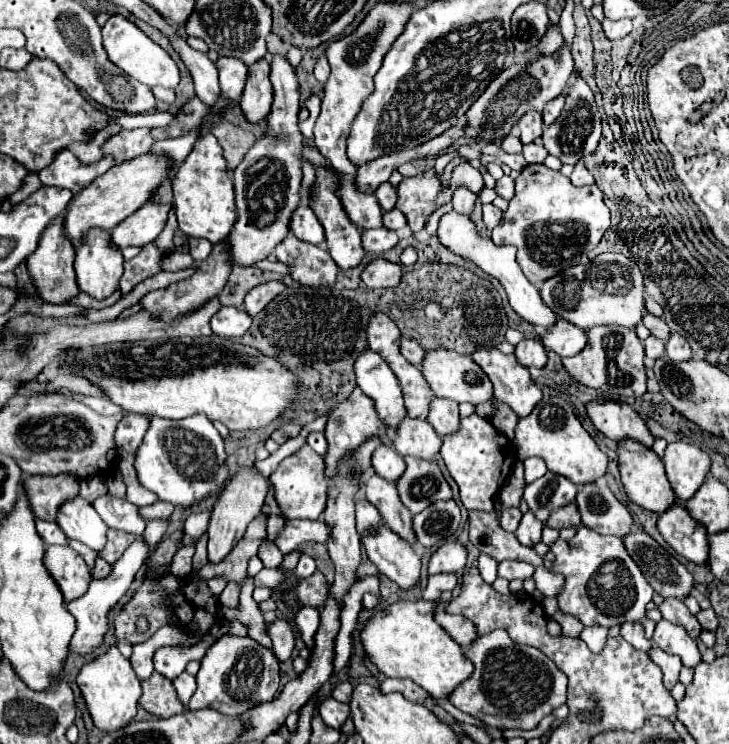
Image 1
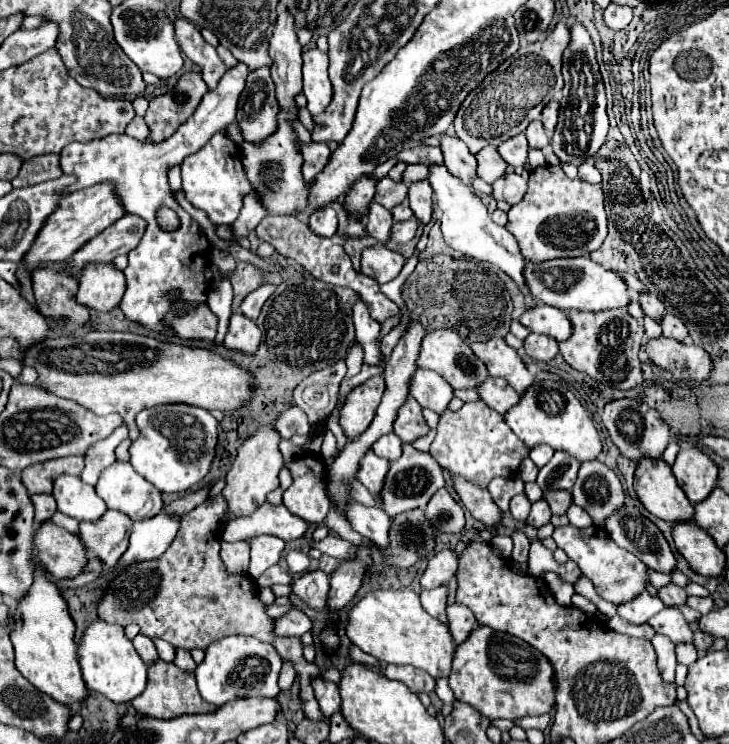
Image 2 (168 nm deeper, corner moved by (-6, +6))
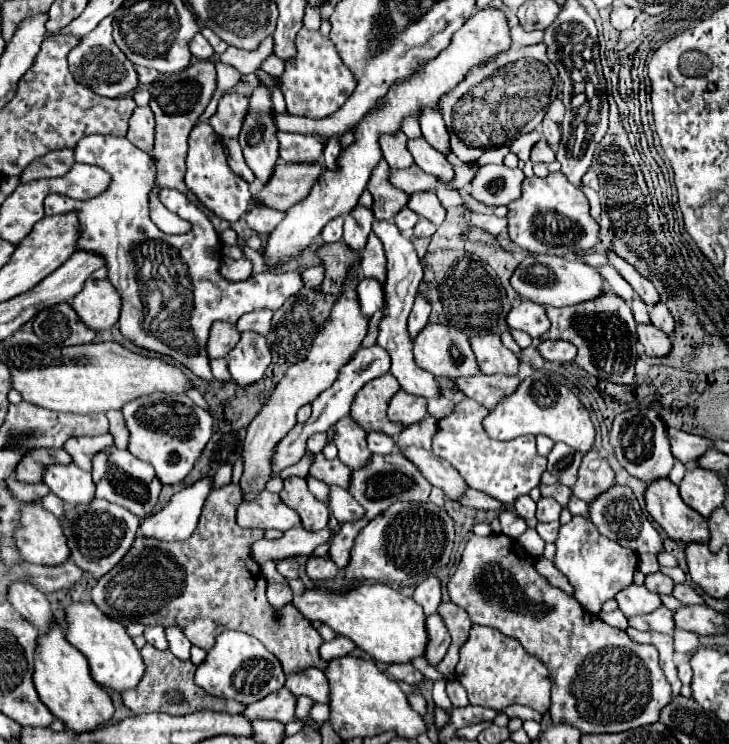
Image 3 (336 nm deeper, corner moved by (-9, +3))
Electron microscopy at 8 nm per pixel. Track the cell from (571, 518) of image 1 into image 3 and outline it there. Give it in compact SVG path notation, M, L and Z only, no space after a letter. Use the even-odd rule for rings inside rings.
M539 485L541 495L543 497L551 497L555 501L559 501L561 507L567 507L569 499L571 499L571 489L563 487L563 485Z

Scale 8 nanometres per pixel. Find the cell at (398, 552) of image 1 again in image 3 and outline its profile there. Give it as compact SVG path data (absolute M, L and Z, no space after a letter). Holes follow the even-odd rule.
M331 487L329 501L331 501L331 513L339 523L349 523L365 515L365 509L355 501L355 497L349 491L343 491L341 487Z

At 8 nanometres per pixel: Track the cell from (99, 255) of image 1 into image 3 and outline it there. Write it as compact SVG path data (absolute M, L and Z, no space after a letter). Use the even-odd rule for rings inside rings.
M87 279L83 291L73 297L71 307L91 329L109 329L119 321L121 297L109 279Z

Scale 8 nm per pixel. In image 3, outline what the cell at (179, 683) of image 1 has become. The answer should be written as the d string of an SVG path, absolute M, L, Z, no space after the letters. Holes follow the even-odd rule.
M167 629L167 641L169 641L169 651L179 657L179 659L189 659L189 649L191 649L191 643L189 639L183 635L183 631L179 629Z

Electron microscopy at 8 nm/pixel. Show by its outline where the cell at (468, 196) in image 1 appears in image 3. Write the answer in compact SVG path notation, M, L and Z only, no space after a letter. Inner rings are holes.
M423 111L423 115L419 117L419 125L421 125L423 137L427 139L427 143L431 143L443 155L451 153L449 133L447 133L445 121L439 111Z

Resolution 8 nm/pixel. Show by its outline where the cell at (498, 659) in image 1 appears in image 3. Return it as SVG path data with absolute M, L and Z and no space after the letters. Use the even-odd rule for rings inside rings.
M471 627L469 639L459 651L455 679L465 687L471 705L489 707L497 713L509 705L525 705L545 715L551 705L551 679L547 667L543 667L537 657L527 655L517 639L493 627Z

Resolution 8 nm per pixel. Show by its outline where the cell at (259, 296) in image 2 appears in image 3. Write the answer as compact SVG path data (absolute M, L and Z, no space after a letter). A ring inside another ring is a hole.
M259 309L259 311L251 311L247 315L243 315L237 321L237 329L239 331L257 331L261 335L265 335L269 331L269 323L271 323L273 311L269 309Z

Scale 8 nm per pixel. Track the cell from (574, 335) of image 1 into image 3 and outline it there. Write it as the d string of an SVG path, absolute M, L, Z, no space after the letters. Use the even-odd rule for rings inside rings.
M523 301L521 305L513 307L507 315L507 323L511 329L521 329L521 331L529 333L533 339L539 339L551 327L545 307L533 303L533 301Z

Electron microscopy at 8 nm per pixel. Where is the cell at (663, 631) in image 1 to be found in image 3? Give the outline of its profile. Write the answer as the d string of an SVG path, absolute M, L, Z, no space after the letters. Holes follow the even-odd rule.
M659 607L651 615L631 617L629 625L639 631L659 631L659 633L667 633L667 635L673 635L673 631L675 631L673 611L669 611L667 607Z

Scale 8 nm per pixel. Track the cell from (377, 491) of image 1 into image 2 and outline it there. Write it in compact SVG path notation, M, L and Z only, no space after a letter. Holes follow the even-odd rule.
M368 452L368 456L364 456L364 460L360 460L358 480L372 492L372 496L376 500L382 490L382 482L384 482L386 472L388 472L388 460L376 456L374 452Z

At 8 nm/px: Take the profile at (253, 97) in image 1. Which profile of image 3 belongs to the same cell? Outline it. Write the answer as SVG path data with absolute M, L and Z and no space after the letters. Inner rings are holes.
M257 85L253 93L249 95L249 111L243 119L243 127L239 133L239 143L243 147L243 155L247 159L247 165L253 169L253 173L267 183L273 171L273 165L279 157L279 141L277 141L277 125L273 117L273 101L271 101L271 91L265 85Z

